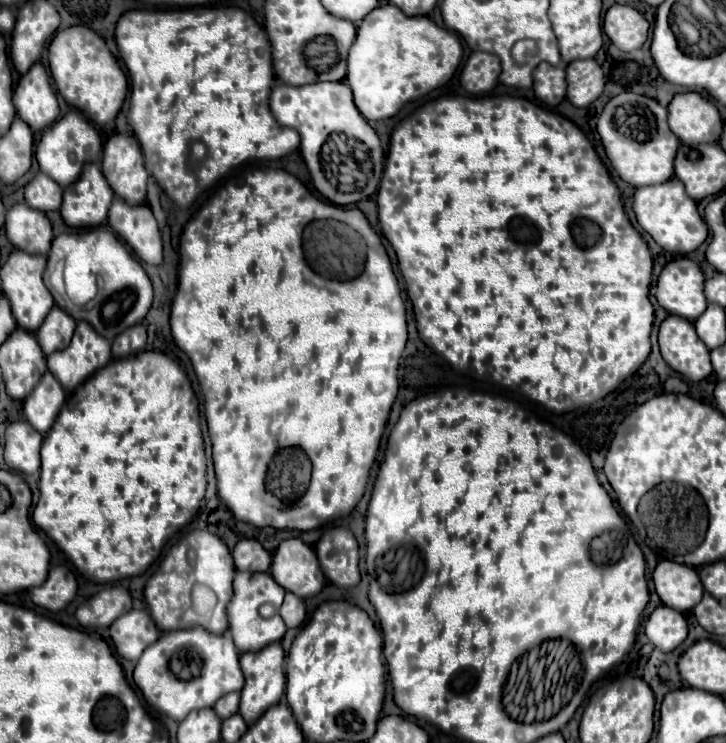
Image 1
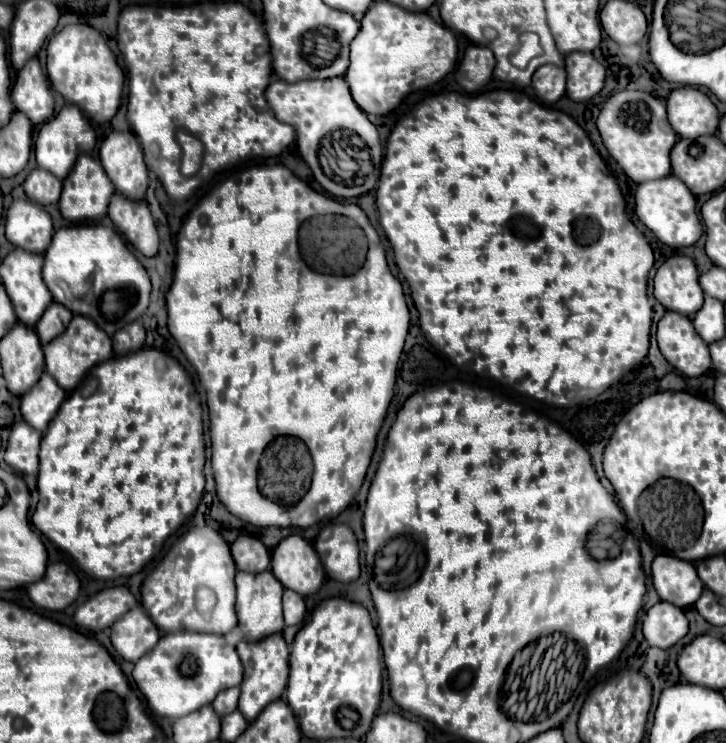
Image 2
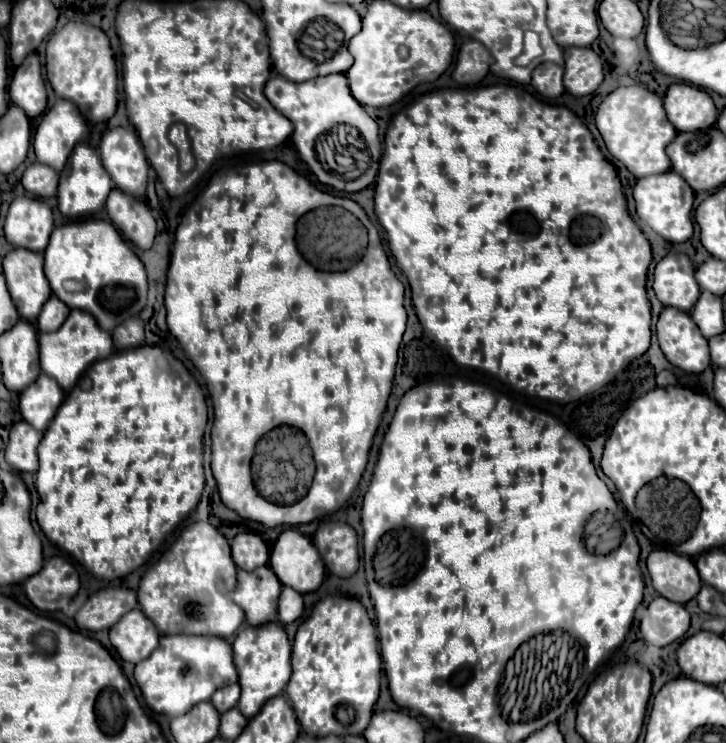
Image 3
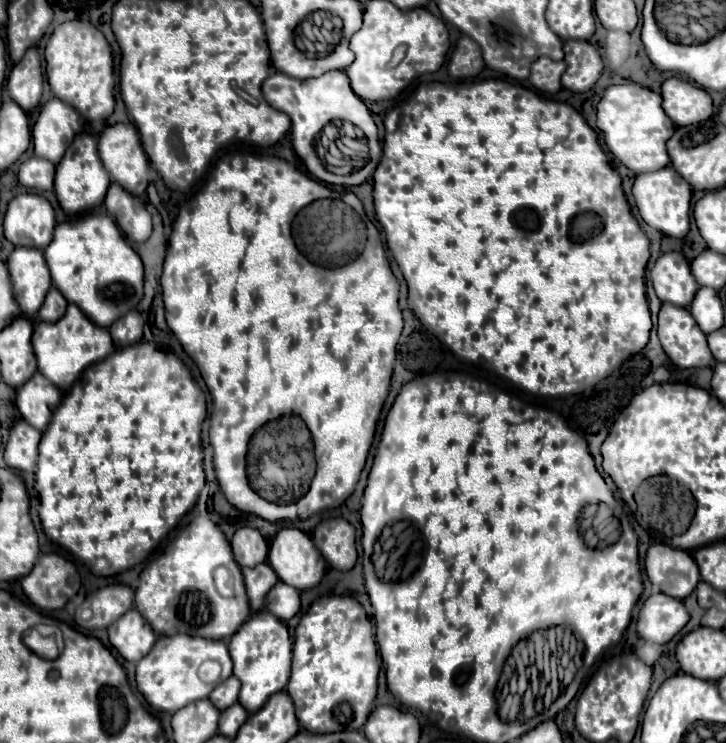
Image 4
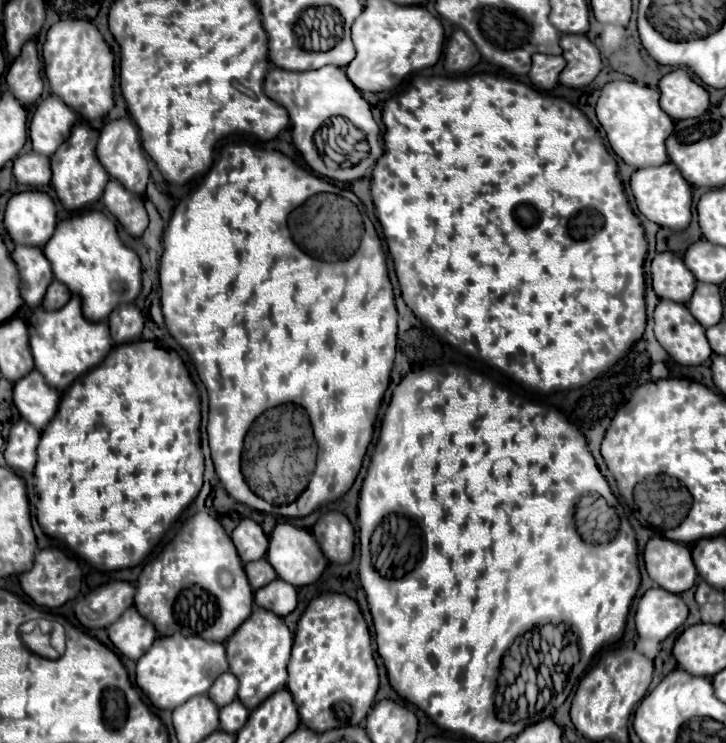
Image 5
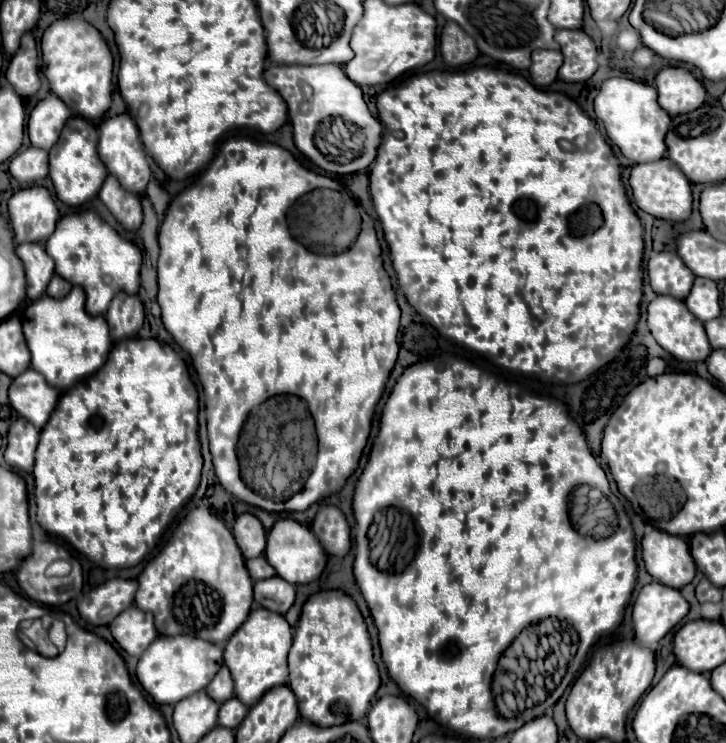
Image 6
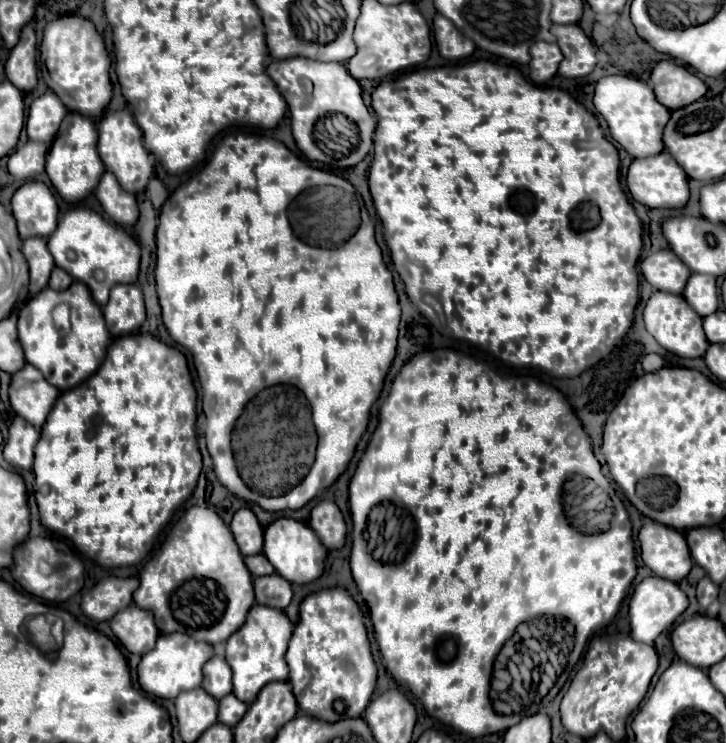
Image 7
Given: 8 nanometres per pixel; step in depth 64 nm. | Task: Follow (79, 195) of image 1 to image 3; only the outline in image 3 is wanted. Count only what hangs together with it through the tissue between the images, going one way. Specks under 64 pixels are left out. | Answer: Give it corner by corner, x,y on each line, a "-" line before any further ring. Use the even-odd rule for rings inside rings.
78,144
74,148
64,172
60,174
60,184
58,184
58,208
60,208
60,212
68,218
100,212
106,204
110,190
112,190
112,180
100,162
100,156
88,144

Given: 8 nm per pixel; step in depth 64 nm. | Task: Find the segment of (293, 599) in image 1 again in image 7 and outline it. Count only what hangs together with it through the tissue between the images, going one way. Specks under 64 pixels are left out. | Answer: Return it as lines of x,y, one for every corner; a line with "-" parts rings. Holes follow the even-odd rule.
278,574
254,578
254,592
256,592
256,602
270,608
286,610
286,606
292,600
290,582

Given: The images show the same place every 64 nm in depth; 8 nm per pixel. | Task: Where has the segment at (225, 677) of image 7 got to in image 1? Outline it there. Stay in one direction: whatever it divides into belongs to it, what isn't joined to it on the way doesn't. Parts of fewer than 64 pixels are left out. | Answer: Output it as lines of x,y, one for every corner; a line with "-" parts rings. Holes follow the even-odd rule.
230,692
226,696
222,696
216,706
214,706
214,712
224,720
228,716
234,716
238,712
238,706
240,706
240,694
238,692

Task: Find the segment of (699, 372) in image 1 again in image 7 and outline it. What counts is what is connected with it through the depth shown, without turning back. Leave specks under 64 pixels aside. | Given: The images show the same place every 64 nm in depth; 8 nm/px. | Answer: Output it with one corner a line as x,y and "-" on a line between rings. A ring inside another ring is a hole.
654,292
644,308
644,324
662,348
680,358
700,358
708,350
710,342
704,336
702,318
688,306
688,302
682,296
670,292

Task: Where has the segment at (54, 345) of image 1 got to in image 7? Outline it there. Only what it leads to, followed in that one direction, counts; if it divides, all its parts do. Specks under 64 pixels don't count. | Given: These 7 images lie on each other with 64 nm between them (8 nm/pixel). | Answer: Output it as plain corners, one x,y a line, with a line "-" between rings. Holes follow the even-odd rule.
54,268
52,270
50,284
48,284
52,290
58,290
60,292
60,290
66,290
70,284
72,284
72,278
64,270
60,270
60,268

